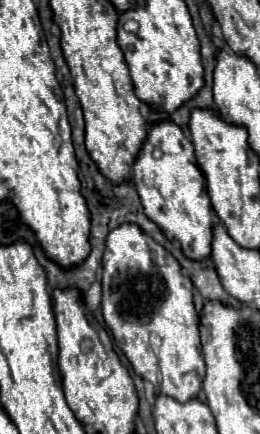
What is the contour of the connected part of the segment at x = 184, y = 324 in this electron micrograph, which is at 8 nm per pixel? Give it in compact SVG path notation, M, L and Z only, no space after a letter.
M120 225L106 237L106 249L102 257L102 315L112 329L116 345L124 351L134 371L148 379L158 395L174 397L176 401L188 401L198 397L204 379L204 355L200 351L198 337L198 313L194 309L190 277L182 275L178 261L162 249L148 233L142 233L138 225Z

